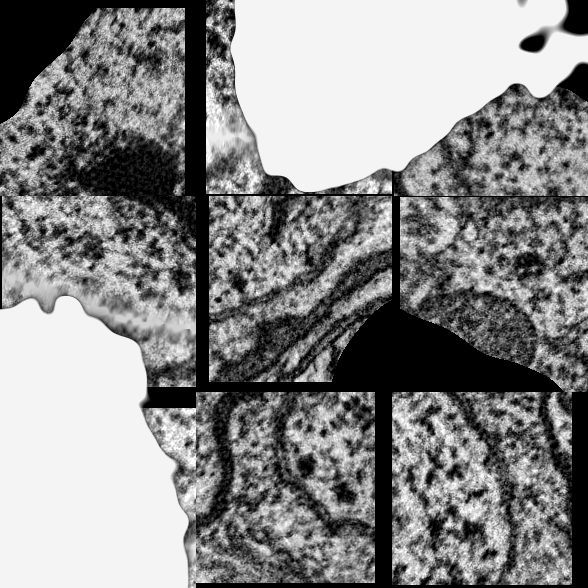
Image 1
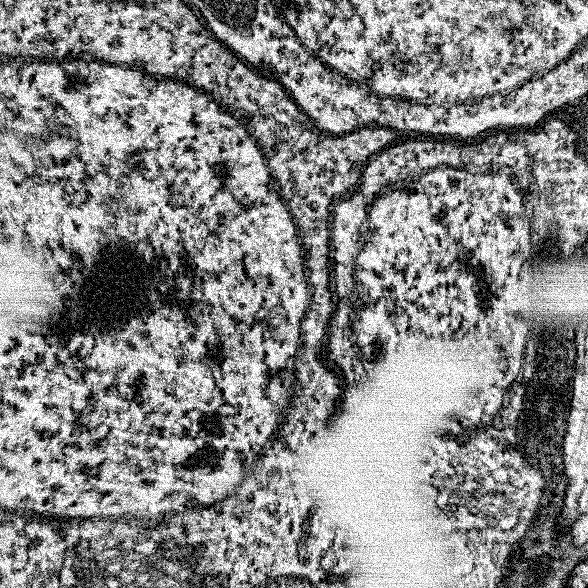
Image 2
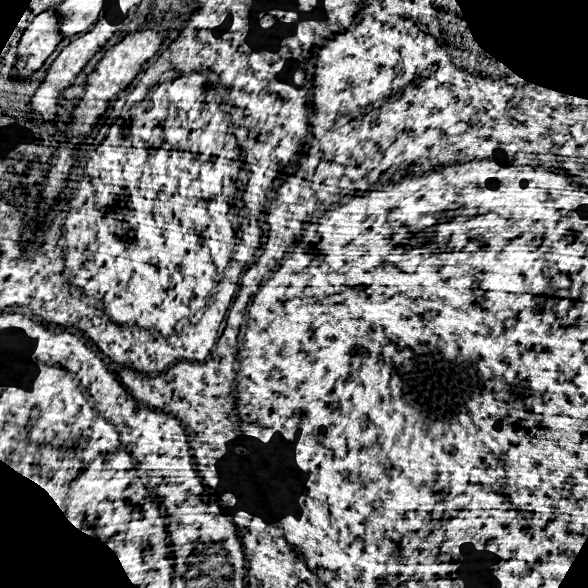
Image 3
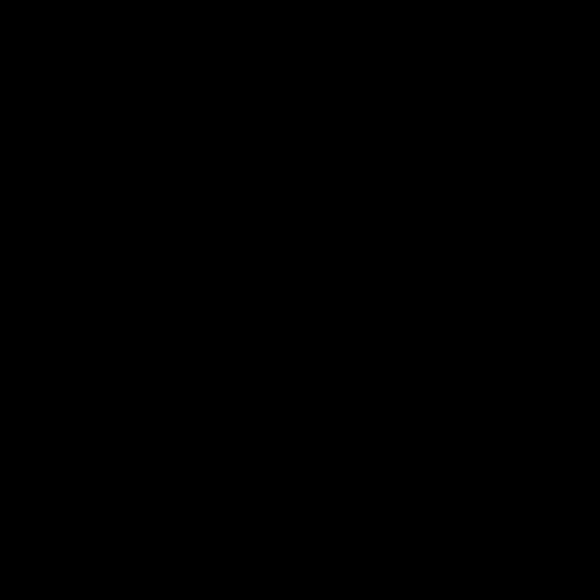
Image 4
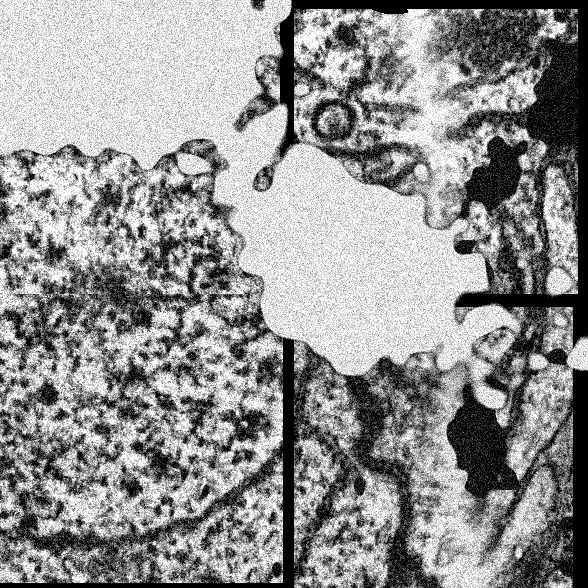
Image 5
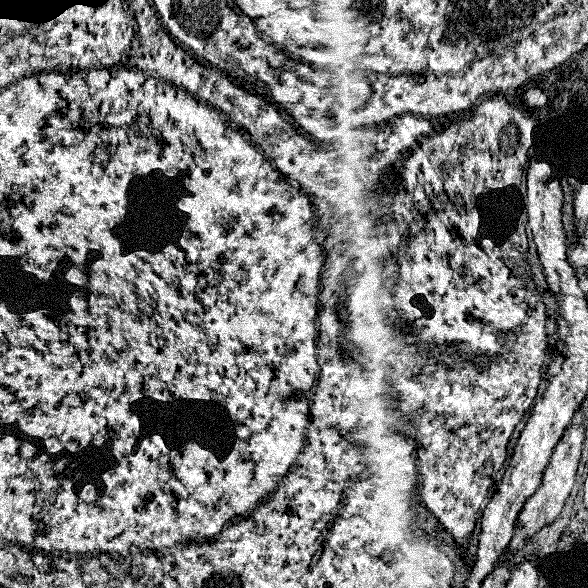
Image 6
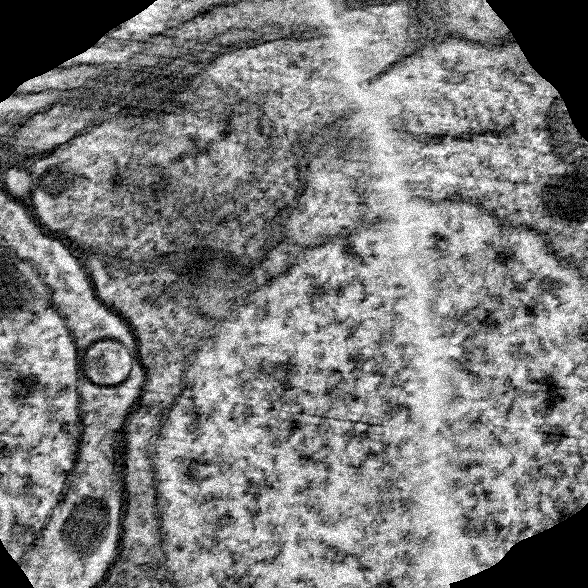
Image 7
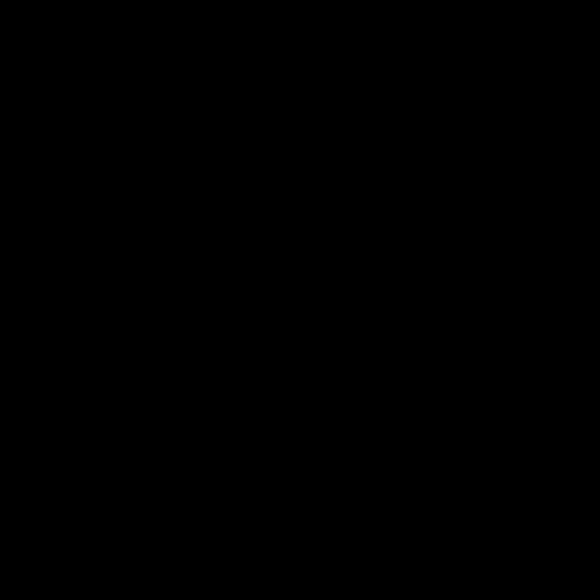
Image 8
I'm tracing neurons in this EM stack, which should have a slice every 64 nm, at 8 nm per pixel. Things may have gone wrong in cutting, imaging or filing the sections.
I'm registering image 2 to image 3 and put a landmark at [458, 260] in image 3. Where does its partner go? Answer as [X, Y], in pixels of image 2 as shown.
[172, 416]

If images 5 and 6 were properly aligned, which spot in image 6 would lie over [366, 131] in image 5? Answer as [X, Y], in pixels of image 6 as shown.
[380, 99]

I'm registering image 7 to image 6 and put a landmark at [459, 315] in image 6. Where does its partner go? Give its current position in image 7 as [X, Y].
[233, 140]

